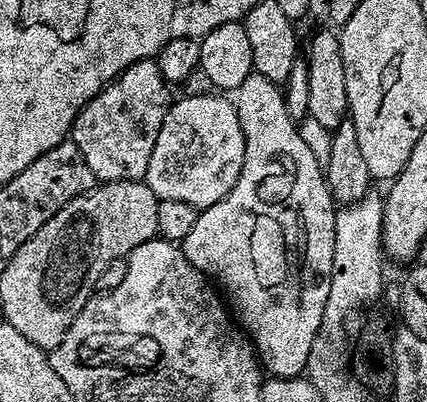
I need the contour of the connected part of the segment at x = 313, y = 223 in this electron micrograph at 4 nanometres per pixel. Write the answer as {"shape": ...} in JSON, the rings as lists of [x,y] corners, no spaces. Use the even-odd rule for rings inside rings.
{"shape":[[[256,73],[248,75],[243,81],[243,85],[235,88],[232,96],[233,107],[239,113],[239,129],[243,129],[243,141],[245,142],[245,152],[243,153],[243,169],[239,169],[239,181],[235,181],[235,189],[223,197],[223,201],[215,201],[215,205],[204,208],[198,214],[191,233],[182,239],[179,246],[182,253],[199,269],[205,278],[212,281],[219,288],[228,310],[235,316],[236,322],[242,331],[245,332],[248,340],[253,345],[253,350],[257,352],[260,366],[272,378],[275,379],[295,379],[305,371],[305,366],[311,353],[311,345],[319,333],[319,325],[323,321],[323,309],[327,305],[327,293],[331,293],[331,273],[333,272],[333,258],[335,257],[335,217],[338,208],[333,202],[333,195],[329,191],[329,186],[325,183],[325,172],[315,159],[315,153],[310,146],[300,137],[298,124],[289,115],[285,104],[285,92],[280,86],[267,77]]]}

